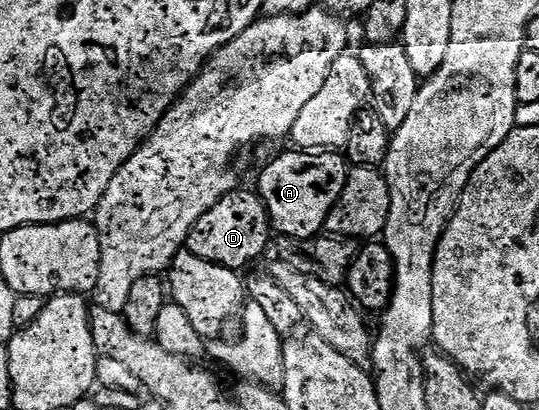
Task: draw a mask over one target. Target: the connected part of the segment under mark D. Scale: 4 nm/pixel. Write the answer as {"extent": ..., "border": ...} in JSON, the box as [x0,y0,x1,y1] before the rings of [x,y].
{"extent":[186,194,274,270],"border":[[[232,194],[223,196],[213,208],[202,214],[202,218],[198,218],[198,222],[194,222],[186,248],[198,254],[198,258],[206,258],[206,262],[244,270],[267,250],[268,235],[273,235],[274,229],[263,203],[239,204],[234,197]]]}

